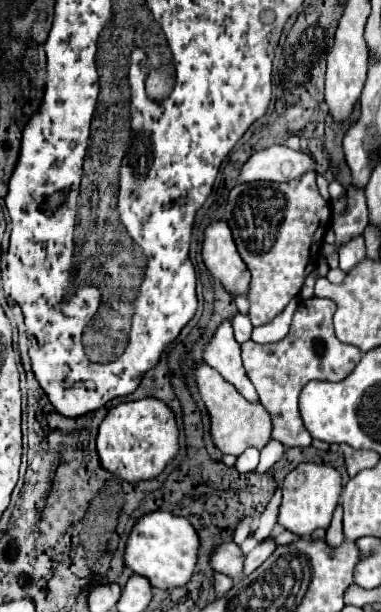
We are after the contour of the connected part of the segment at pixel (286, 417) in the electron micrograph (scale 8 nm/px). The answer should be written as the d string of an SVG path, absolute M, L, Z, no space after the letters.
M313 296L313 298L301 300L295 310L289 334L283 340L275 344L257 344L253 340L247 340L245 344L241 344L241 352L243 352L241 356L243 356L243 366L247 370L247 376L257 388L259 400L271 416L271 424L273 424L271 436L285 446L309 446L313 440L307 428L303 426L303 420L297 408L299 392L303 390L303 386L309 380L339 382L361 360L359 348L343 344L335 338L333 334L335 308L337 304L329 298Z

